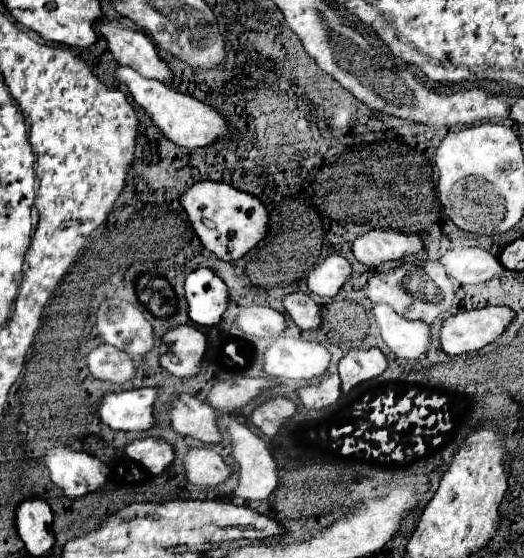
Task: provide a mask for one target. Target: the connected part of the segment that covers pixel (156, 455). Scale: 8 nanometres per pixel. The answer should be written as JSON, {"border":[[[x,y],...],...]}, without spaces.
{"border":[[[155,437],[131,441],[125,447],[125,453],[131,459],[143,463],[149,469],[149,473],[153,473],[153,475],[163,473],[175,461],[175,447],[171,443],[167,443],[163,439],[155,439]]]}

